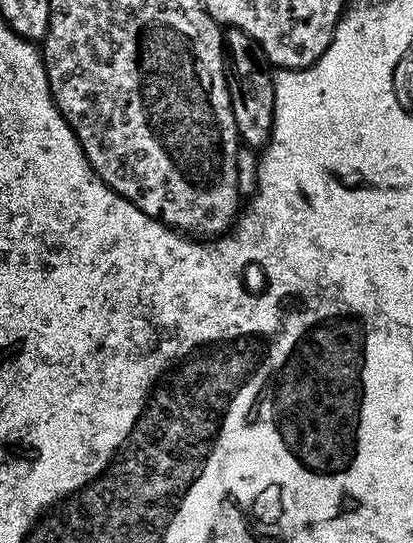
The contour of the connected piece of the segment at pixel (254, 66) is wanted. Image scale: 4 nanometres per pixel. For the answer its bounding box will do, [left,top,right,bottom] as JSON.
[223,27,275,148]

